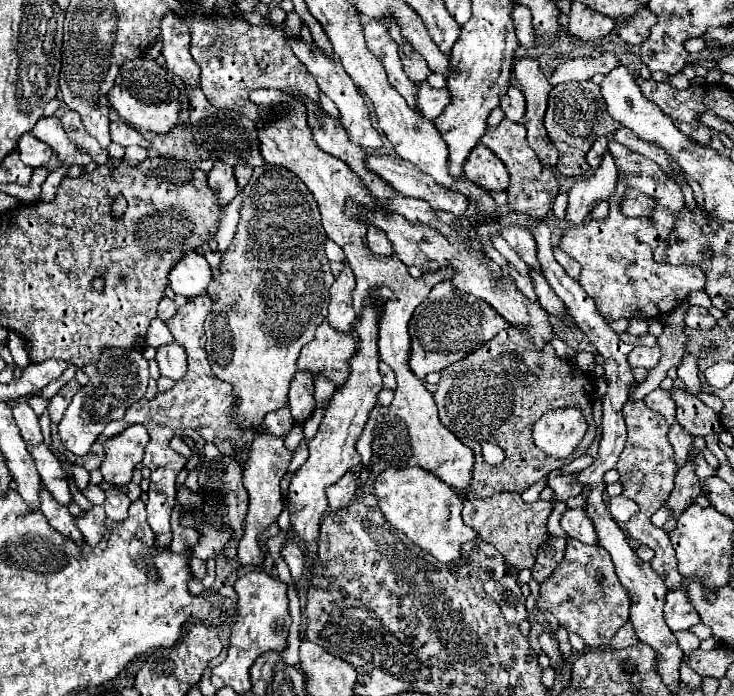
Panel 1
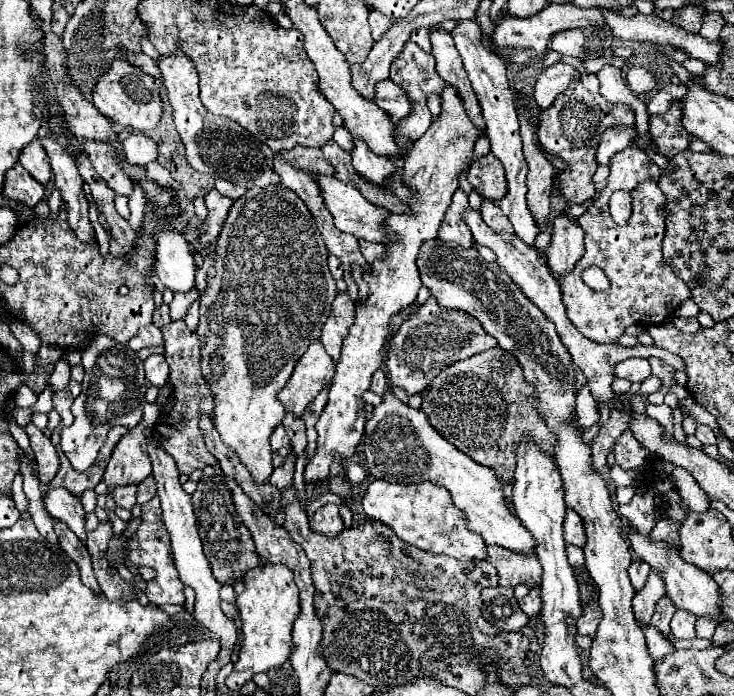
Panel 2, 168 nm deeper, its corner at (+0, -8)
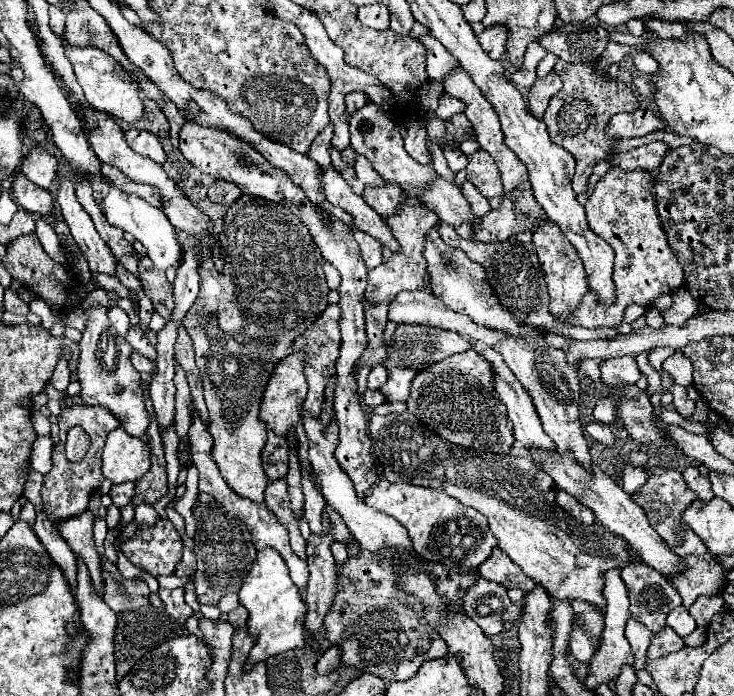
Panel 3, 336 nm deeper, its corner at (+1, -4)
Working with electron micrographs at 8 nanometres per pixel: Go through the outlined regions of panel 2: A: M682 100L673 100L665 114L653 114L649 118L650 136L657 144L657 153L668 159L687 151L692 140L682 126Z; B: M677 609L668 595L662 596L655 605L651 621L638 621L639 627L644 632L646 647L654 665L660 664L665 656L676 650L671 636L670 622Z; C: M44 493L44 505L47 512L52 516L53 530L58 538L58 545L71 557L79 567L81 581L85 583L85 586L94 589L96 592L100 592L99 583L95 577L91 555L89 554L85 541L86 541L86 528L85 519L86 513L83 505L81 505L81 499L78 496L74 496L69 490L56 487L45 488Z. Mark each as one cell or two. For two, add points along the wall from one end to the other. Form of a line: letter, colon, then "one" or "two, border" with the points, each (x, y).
A: one
B: two, border (649, 622), (660, 630), (671, 639)
C: two, border (52, 519), (56, 518), (63, 522), (83, 543)

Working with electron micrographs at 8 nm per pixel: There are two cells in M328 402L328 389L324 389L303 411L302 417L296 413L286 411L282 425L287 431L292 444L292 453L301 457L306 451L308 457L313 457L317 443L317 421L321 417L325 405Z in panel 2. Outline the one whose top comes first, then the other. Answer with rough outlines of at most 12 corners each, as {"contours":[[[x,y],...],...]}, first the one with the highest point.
{"contours":[[[324,389],[303,411],[307,447],[313,457],[317,443],[317,421],[328,402]],[[286,411],[282,425],[301,457],[308,443],[305,421]]]}

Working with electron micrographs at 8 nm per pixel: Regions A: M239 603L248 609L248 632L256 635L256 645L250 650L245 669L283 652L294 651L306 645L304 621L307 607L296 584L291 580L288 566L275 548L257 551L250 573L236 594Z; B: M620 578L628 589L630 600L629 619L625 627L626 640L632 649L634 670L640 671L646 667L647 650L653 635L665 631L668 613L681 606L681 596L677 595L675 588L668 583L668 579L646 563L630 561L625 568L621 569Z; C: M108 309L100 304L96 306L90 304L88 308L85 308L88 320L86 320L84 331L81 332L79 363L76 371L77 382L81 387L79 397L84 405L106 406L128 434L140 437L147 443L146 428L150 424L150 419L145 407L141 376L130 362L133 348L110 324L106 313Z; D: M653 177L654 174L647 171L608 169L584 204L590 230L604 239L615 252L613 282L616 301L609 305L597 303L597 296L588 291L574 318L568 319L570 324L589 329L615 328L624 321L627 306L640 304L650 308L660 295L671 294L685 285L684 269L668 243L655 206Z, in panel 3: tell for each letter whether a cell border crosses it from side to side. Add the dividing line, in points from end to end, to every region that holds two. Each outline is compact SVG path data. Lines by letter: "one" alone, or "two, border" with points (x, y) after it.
A: one
B: two, border (629, 617), (637, 619), (653, 634)
C: one
D: one

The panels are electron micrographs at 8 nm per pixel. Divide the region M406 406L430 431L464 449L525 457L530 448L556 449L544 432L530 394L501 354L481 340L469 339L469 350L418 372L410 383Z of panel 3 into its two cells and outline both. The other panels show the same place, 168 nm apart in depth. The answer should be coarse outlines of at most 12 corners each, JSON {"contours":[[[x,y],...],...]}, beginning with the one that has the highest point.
{"contours":[[[469,339],[488,363],[493,393],[512,421],[511,454],[556,449],[532,397],[494,347]],[[472,349],[416,374],[407,412],[455,446],[511,453]]]}

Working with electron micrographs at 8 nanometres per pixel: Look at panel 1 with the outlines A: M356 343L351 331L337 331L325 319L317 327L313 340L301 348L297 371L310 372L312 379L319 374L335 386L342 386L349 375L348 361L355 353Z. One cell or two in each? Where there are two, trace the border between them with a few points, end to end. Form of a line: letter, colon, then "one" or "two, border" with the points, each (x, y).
A: one

